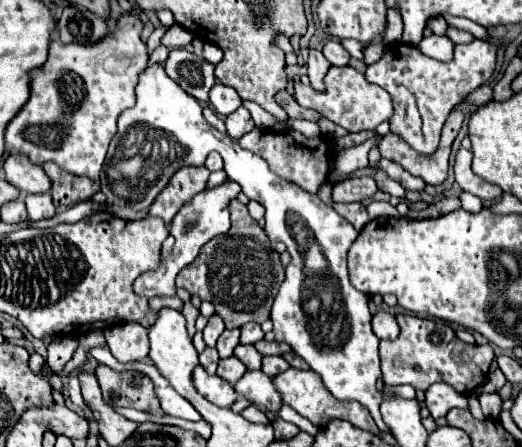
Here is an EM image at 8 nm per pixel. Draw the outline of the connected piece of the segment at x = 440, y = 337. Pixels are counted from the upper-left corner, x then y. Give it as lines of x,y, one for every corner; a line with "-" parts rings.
397,315
401,333
393,341
381,341
381,371
385,385
409,383
415,389
427,391
429,385
437,381
449,383
457,393
475,393
487,377
493,361
493,349
489,345
467,345
457,339
455,331
441,321
419,319
415,315

